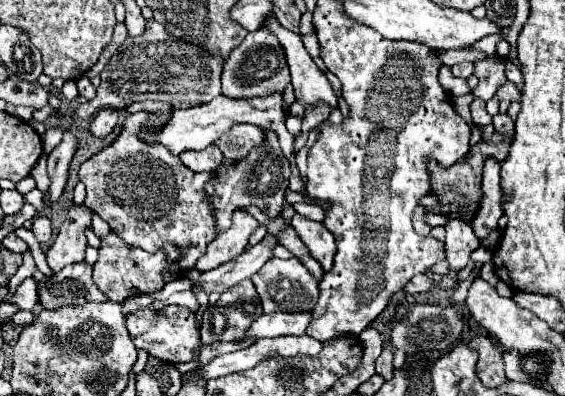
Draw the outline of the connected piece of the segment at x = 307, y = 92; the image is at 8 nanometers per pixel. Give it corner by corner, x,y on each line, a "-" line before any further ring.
268,18
266,28
270,28
276,34
276,38
280,40
280,44
286,50
286,60
288,60
290,74
292,74
294,94
296,94
296,100
304,106
304,110
306,112
314,110
318,102
324,102
330,106
330,110
336,110
338,98
336,98
326,74
322,74
318,70
318,66
306,52
302,38
294,32
286,30
284,26
280,26
276,18

